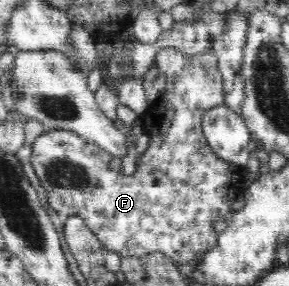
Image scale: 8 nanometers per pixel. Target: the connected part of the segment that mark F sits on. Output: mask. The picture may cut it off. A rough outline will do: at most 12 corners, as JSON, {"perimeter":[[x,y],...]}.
{"perimeter":[[161,48],[134,174],[75,132],[31,165],[49,207],[106,251],[177,266],[215,248],[241,167],[201,120],[225,100],[210,49]]}

